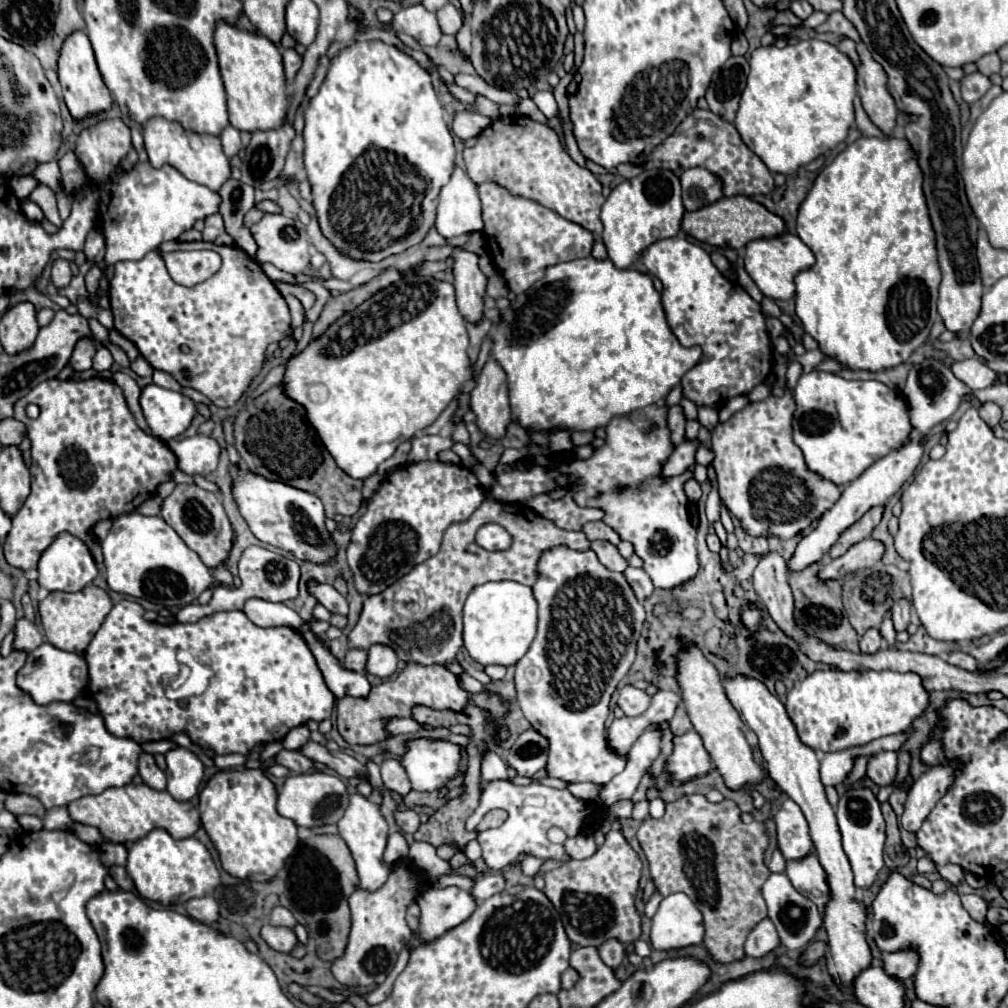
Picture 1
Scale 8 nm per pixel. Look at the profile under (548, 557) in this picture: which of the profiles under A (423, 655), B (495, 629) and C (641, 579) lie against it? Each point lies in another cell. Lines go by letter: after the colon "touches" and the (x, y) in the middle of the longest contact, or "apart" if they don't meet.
A: touches (549, 549)
B: touches (537, 625)
C: touches (631, 588)

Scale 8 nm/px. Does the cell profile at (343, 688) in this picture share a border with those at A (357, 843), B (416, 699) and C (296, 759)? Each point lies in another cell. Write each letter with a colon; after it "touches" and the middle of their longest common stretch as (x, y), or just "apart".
A: apart
B: touches (355, 696)
C: apart

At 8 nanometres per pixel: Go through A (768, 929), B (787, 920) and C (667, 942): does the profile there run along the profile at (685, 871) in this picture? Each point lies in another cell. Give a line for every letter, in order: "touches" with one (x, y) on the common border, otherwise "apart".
A: touches (750, 932)
B: touches (762, 895)
C: touches (697, 908)

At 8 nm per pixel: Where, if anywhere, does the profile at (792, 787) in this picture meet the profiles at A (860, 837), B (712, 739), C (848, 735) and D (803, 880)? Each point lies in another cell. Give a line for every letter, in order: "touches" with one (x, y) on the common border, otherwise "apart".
A: touches (844, 850)
B: touches (746, 725)
C: touches (796, 728)
D: touches (826, 881)

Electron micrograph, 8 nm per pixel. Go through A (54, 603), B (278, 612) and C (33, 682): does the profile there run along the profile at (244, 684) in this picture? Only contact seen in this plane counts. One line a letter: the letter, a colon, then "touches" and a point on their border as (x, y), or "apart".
A: touches (97, 629)
B: touches (266, 626)
C: touches (87, 672)

